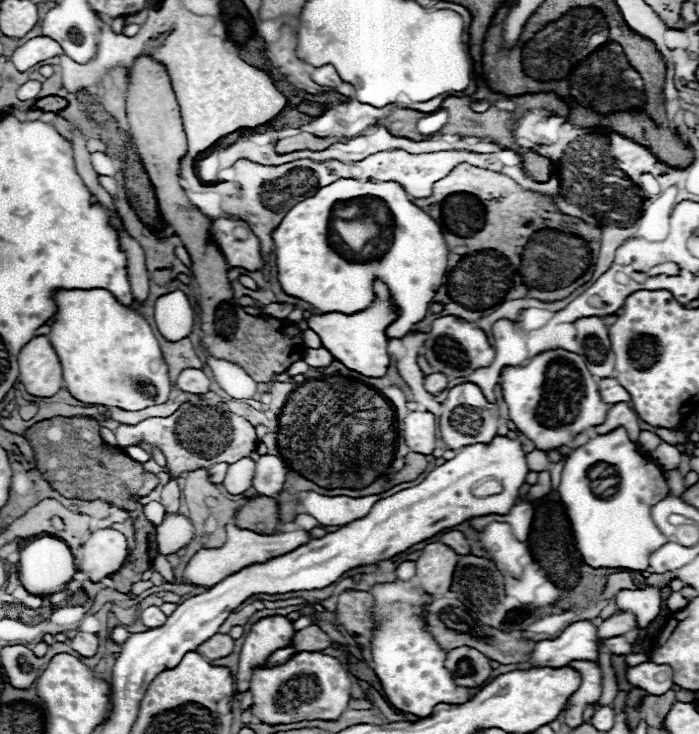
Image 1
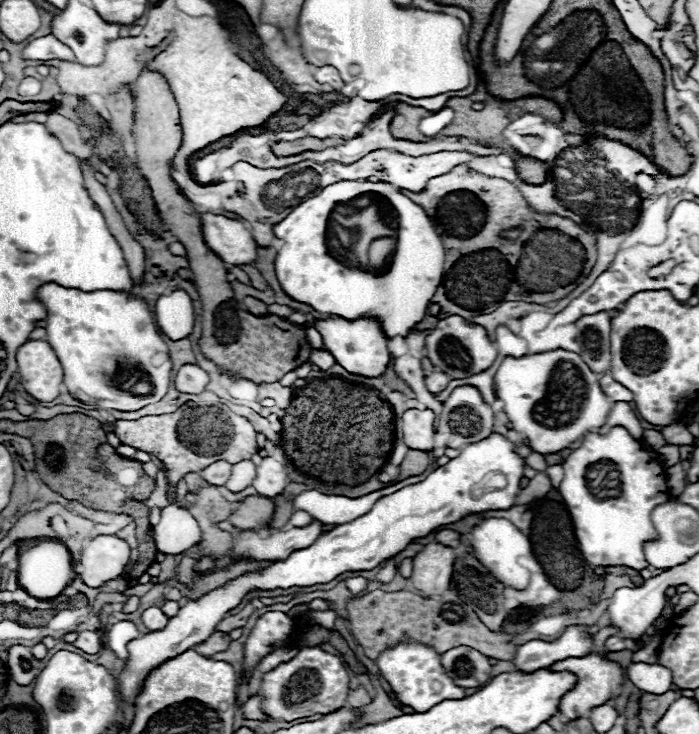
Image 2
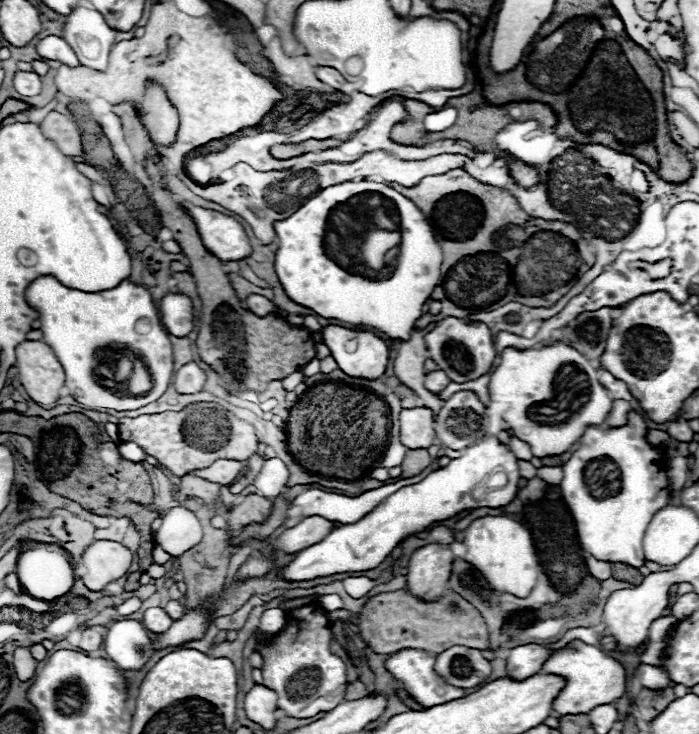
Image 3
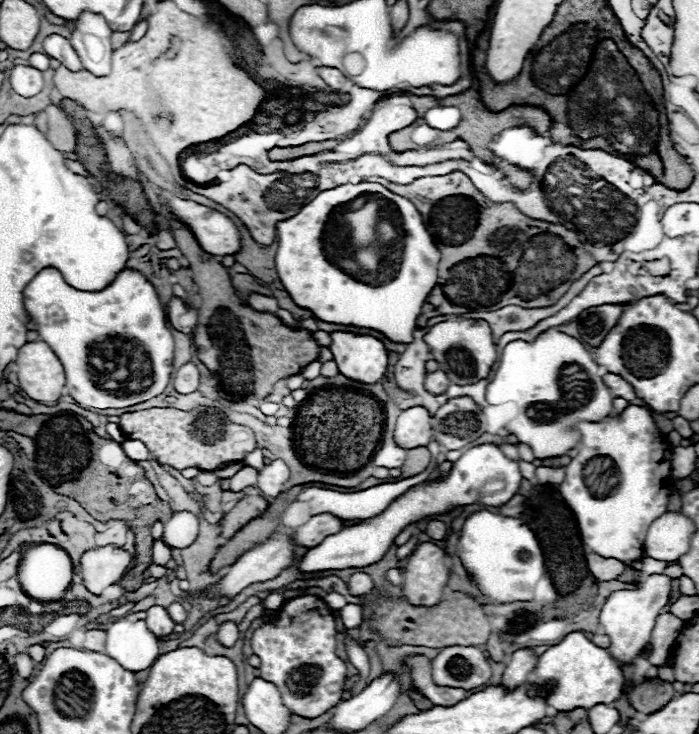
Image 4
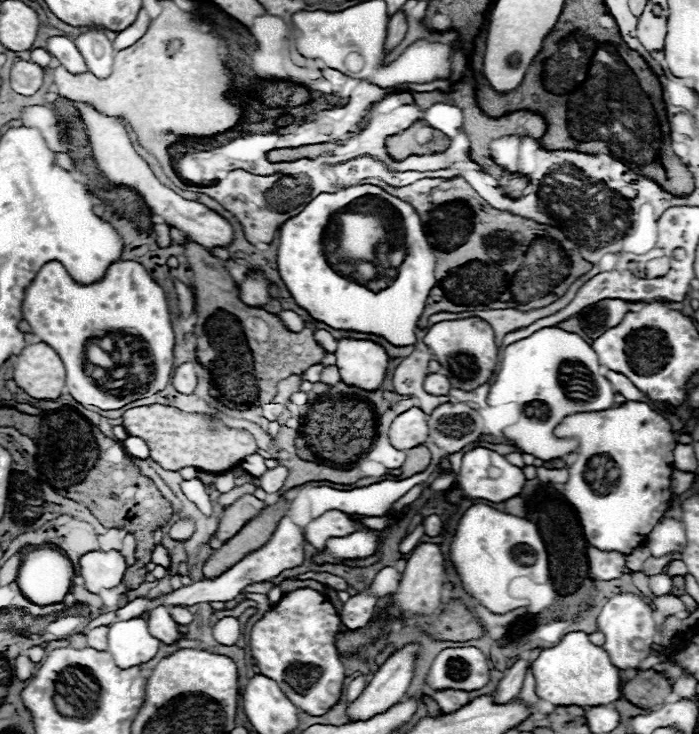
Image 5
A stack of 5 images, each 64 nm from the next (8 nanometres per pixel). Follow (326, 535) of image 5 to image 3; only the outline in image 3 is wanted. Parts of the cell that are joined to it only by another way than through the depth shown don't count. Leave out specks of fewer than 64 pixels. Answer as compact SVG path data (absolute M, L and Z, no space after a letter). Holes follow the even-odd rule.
M310 516L302 524L284 530L276 542L266 544L264 548L274 546L278 552L292 554L296 550L308 548L310 544L316 544L318 540L322 540L322 536L326 536L326 532L332 532L336 526L338 526L336 522L330 522L322 516Z

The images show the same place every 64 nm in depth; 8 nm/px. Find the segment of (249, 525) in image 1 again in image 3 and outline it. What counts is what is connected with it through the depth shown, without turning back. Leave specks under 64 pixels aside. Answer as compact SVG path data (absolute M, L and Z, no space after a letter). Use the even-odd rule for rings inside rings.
M250 494L244 498L244 502L240 502L238 506L234 506L228 514L228 532L234 530L242 530L244 526L252 524L252 522L264 522L268 518L272 510L272 500L258 496L258 494Z

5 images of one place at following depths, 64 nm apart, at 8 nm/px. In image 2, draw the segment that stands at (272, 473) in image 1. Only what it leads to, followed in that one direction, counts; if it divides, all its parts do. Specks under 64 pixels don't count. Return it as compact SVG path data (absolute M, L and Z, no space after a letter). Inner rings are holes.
M264 458L262 464L256 468L256 478L252 480L252 486L260 496L278 496L284 492L288 484L288 472L282 462L276 458Z

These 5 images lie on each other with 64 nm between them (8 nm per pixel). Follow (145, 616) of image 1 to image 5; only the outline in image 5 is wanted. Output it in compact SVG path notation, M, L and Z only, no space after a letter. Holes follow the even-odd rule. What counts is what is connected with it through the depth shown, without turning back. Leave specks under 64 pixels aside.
M158 606L150 612L148 628L150 628L150 634L158 636L158 640L162 640L164 644L174 644L176 640L180 640L178 624L174 622L166 606Z

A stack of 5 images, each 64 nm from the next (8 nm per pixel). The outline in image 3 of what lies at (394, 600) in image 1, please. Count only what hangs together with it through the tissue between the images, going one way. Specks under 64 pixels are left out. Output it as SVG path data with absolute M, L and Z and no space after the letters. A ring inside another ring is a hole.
M404 648L398 650L392 658L388 658L386 668L402 682L404 690L408 690L408 694L414 696L426 708L464 698L464 688L446 684L434 672L434 662L436 656L426 650Z

